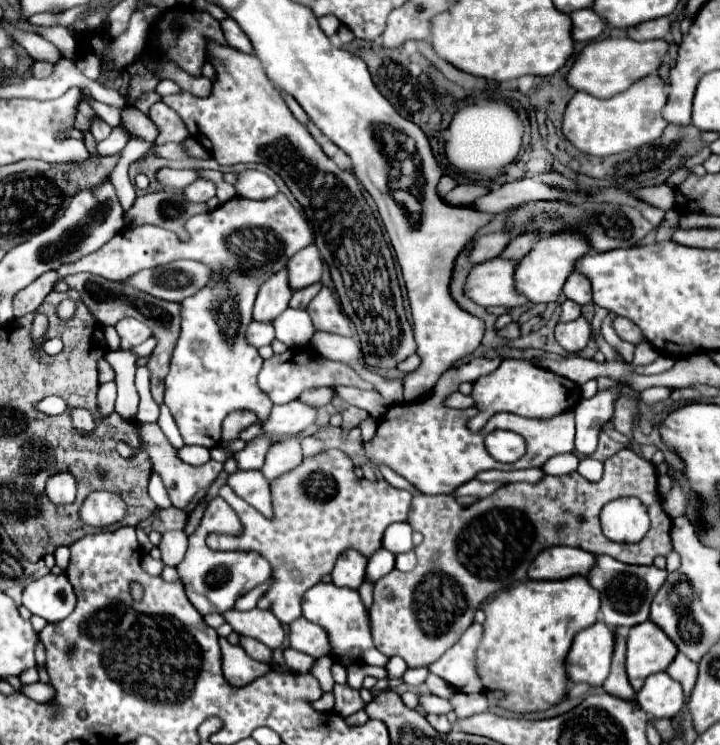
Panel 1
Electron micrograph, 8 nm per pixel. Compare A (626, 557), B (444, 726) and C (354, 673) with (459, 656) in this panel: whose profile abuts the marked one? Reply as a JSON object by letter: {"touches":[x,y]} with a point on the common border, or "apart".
{"A":{"touches":[453,645]},"B":"apart","C":"apart"}

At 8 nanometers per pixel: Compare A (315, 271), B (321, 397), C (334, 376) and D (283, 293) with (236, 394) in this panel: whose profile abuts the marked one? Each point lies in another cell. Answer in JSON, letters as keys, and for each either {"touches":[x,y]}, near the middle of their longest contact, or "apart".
{"A":{"touches":[297,252]},"B":"apart","C":{"touches":[259,385]},"D":{"touches":[259,289]}}

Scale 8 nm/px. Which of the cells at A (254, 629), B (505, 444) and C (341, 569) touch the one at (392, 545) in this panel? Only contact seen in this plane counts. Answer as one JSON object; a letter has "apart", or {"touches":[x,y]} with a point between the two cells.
{"A":"apart","B":"apart","C":"apart"}

